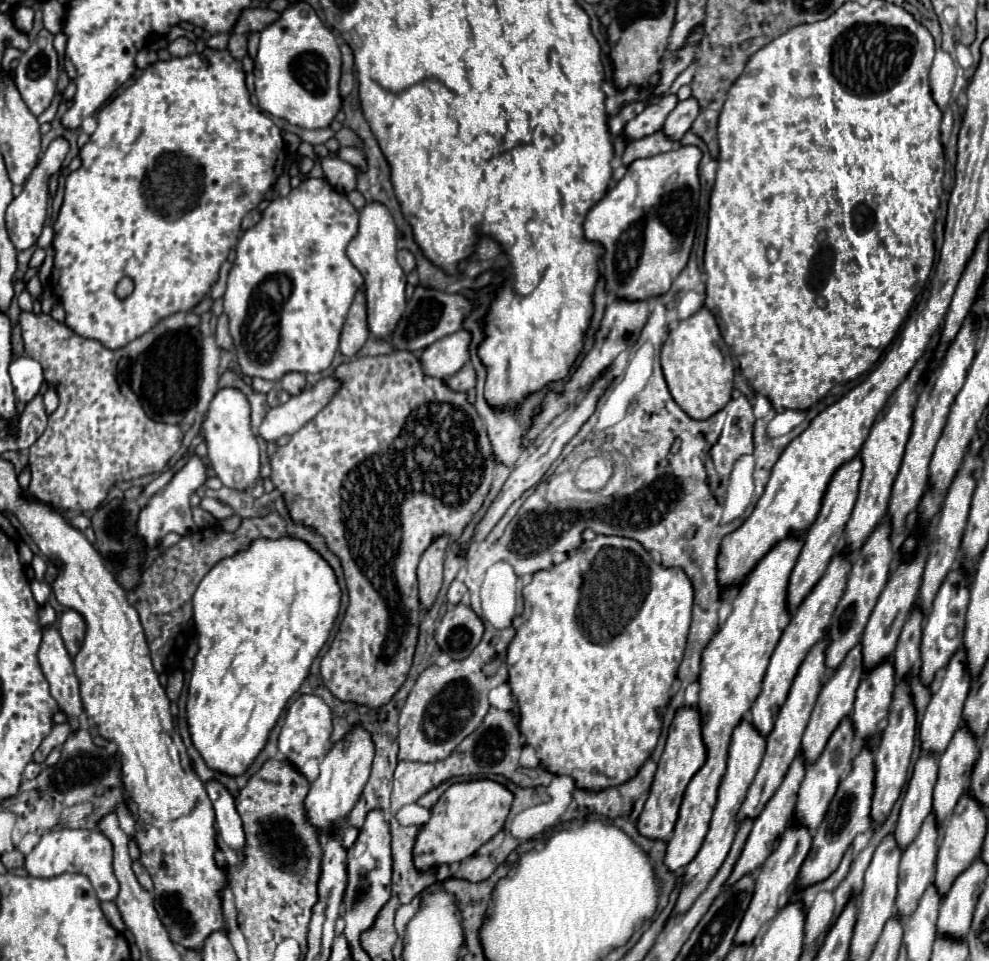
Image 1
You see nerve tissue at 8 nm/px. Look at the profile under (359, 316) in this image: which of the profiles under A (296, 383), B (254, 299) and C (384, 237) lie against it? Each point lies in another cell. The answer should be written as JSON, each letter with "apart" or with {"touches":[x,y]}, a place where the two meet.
{"A":"apart","B":{"touches":[345,321]},"C":{"touches":[366,311]}}

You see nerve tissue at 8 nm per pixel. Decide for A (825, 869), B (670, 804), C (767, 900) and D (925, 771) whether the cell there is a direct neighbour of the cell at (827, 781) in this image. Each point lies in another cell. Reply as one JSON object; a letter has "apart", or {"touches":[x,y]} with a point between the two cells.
{"A":{"touches":[835,793]},"B":"apart","C":{"touches":[803,826]},"D":"apart"}

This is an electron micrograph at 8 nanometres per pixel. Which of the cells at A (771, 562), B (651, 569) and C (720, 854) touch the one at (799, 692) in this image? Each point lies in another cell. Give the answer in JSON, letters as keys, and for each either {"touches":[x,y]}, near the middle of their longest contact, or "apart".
{"A":"apart","B":"apart","C":{"touches":[751,781]}}

